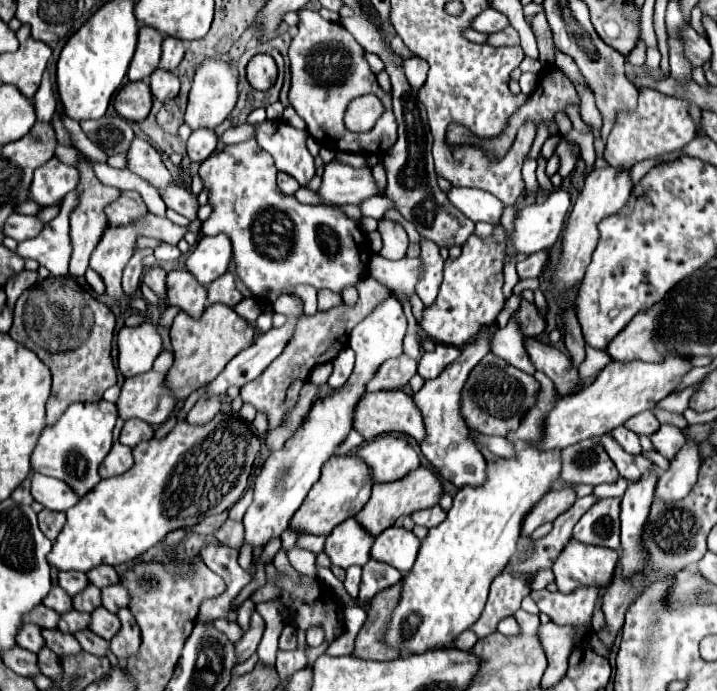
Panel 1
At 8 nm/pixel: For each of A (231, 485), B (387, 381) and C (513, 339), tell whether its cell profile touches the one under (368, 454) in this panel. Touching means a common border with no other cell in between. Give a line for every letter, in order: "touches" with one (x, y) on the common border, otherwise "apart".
A: apart
B: apart
C: apart

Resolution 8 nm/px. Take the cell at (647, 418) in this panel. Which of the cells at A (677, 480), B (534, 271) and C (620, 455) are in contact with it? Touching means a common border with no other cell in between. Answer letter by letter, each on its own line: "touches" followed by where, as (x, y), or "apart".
A: apart
B: apart
C: apart

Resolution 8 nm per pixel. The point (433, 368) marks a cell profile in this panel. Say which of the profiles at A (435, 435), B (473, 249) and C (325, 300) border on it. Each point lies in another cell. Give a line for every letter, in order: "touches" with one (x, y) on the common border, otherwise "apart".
A: touches (446, 366)
B: touches (448, 344)
C: apart

